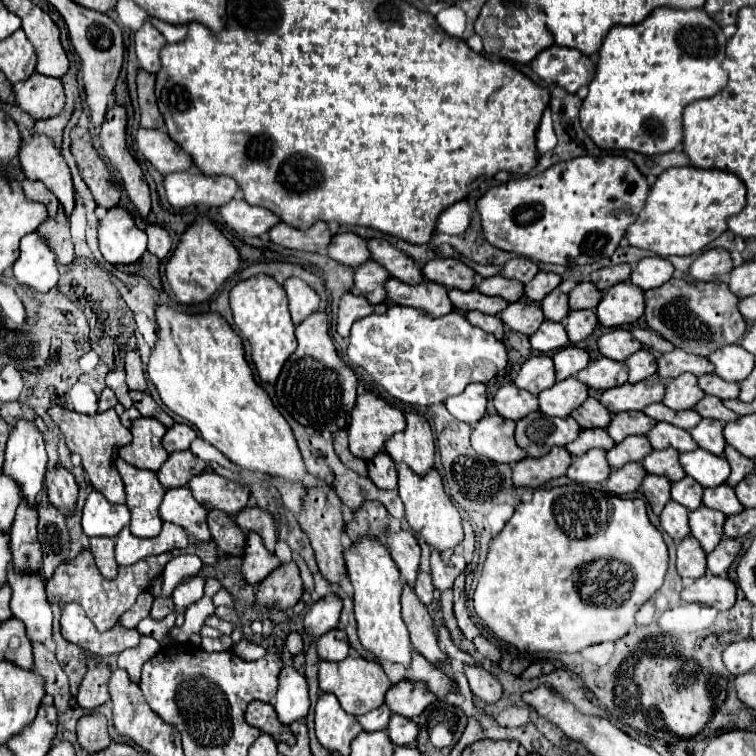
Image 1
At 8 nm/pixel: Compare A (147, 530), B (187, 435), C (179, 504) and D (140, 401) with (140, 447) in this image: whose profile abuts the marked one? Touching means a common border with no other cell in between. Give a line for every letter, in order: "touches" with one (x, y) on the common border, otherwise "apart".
A: touches (136, 467)
B: touches (161, 443)
C: apart
D: touches (155, 419)

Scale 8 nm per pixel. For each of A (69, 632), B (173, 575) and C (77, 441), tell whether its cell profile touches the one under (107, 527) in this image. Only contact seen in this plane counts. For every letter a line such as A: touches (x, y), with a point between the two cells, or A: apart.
A: apart
B: apart
C: touches (107, 499)

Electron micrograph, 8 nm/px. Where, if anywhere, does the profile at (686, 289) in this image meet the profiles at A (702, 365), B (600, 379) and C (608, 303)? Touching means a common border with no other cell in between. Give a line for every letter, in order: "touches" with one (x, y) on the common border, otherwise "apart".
A: touches (690, 352)
B: apart
C: touches (644, 303)

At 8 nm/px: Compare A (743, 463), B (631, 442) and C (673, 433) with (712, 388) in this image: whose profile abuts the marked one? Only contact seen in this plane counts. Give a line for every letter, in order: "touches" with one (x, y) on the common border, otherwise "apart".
A: apart
B: apart
C: apart

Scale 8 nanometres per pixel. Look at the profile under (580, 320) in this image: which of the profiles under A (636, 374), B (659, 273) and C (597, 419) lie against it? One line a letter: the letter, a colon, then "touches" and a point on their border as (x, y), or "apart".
A: apart
B: apart
C: apart

